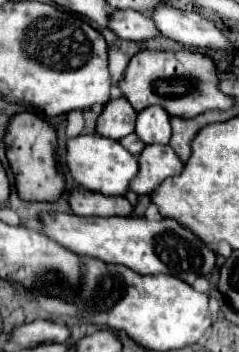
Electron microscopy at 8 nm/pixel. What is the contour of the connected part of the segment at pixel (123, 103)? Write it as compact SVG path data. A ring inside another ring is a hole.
M126 98L110 100L104 106L104 112L98 118L96 132L100 136L112 138L112 140L122 140L124 136L132 134L136 128L136 110Z

